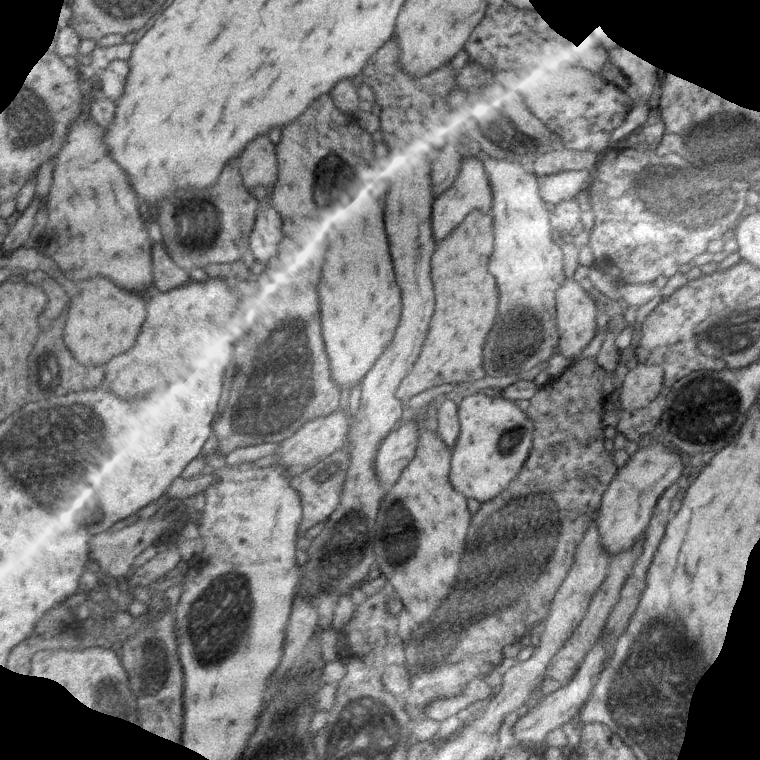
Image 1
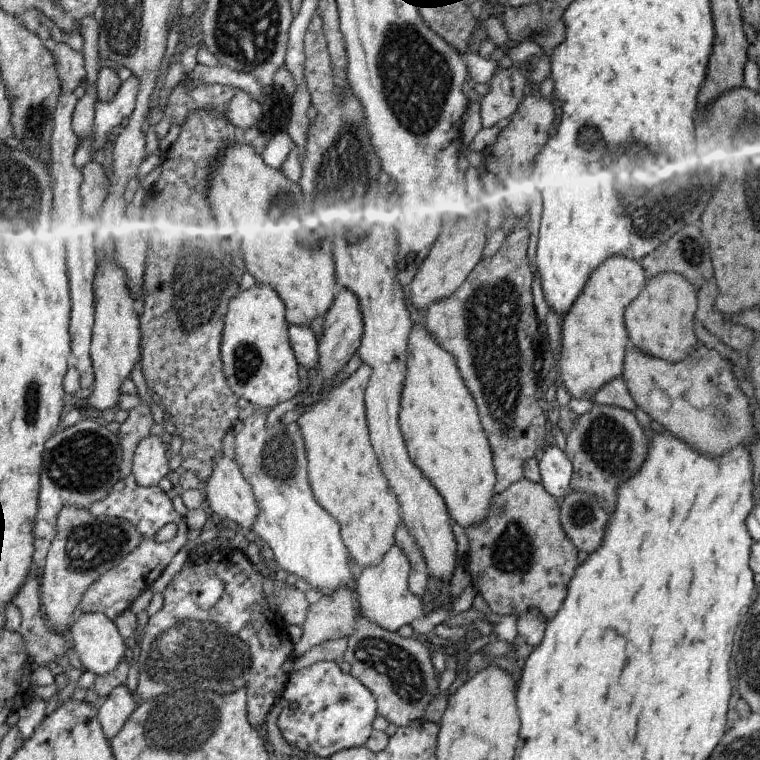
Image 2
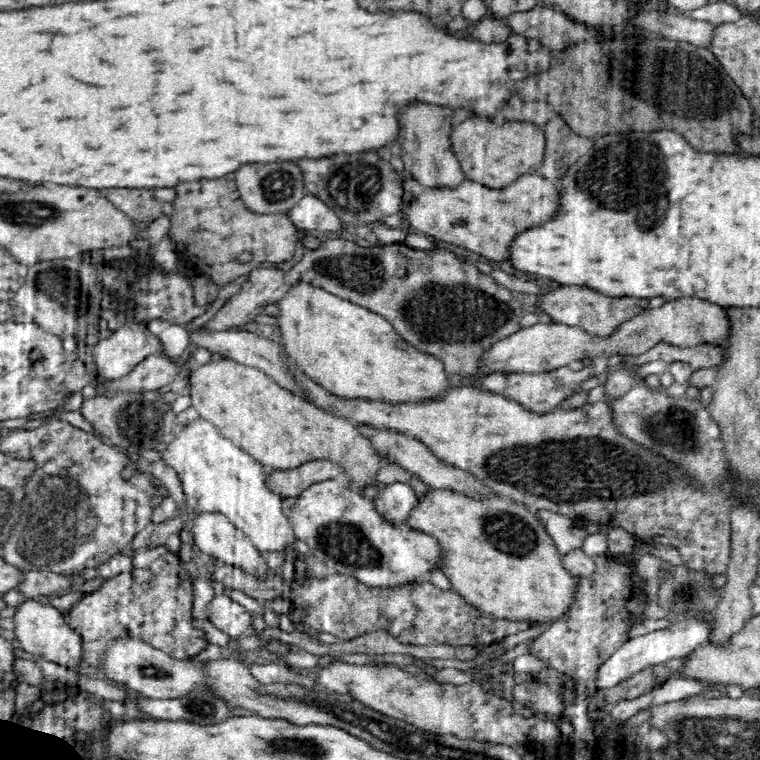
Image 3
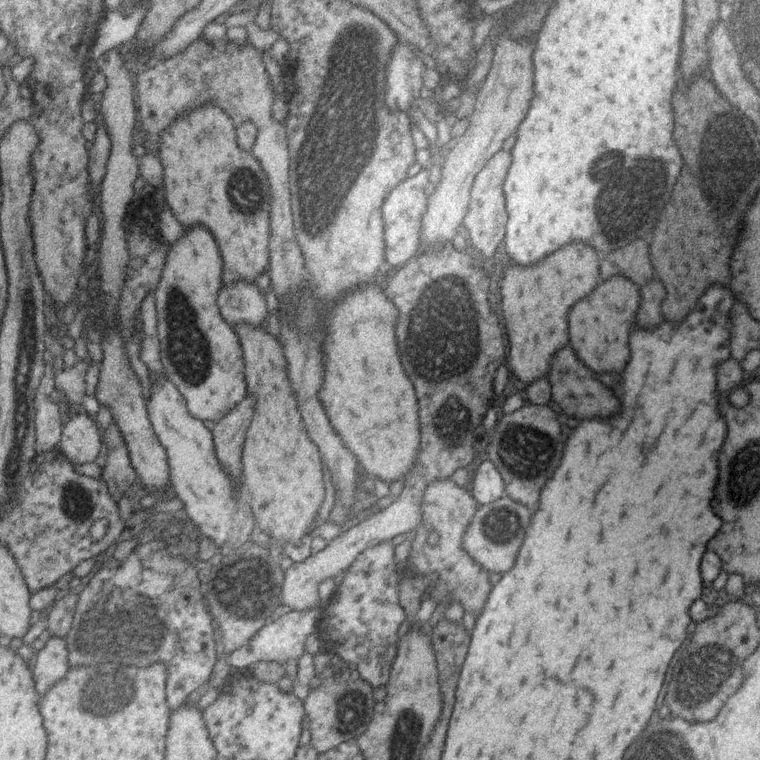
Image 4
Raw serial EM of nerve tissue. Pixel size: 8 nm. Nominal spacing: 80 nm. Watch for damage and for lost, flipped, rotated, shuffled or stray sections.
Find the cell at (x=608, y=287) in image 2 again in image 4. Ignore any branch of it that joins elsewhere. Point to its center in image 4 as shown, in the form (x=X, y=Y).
(x=535, y=300)

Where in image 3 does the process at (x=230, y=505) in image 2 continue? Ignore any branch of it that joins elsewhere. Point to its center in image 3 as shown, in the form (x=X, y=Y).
(x=215, y=536)

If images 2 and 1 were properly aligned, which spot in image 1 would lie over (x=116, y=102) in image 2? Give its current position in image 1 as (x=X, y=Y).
(x=520, y=729)

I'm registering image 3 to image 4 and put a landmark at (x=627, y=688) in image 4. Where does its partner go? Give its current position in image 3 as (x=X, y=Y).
(x=164, y=25)

